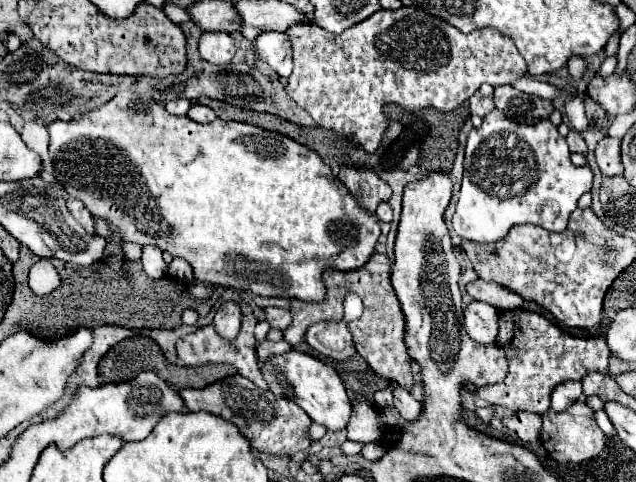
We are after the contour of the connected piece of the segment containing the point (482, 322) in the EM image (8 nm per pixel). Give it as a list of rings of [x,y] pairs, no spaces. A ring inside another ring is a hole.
[[[472,301],[464,309],[464,325],[472,341],[484,343],[484,345],[494,345],[496,335],[498,335],[498,321],[500,313],[496,307],[482,303],[482,301]]]

